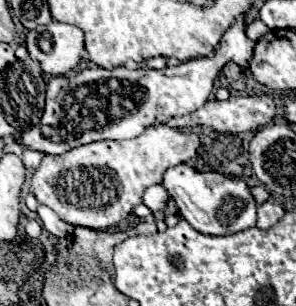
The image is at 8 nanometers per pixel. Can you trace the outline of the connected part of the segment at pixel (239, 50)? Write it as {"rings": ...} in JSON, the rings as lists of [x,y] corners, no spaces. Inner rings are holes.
{"rings":[[[241,16],[225,32],[223,48],[213,58],[193,58],[161,70],[129,70],[119,66],[111,70],[85,68],[71,76],[55,76],[47,84],[47,104],[41,122],[17,140],[45,154],[63,154],[89,142],[135,138],[149,126],[165,124],[175,116],[185,116],[201,108],[213,90],[219,70],[227,62],[239,62],[241,68],[247,68],[253,48],[255,42],[245,36],[245,16]]]}

